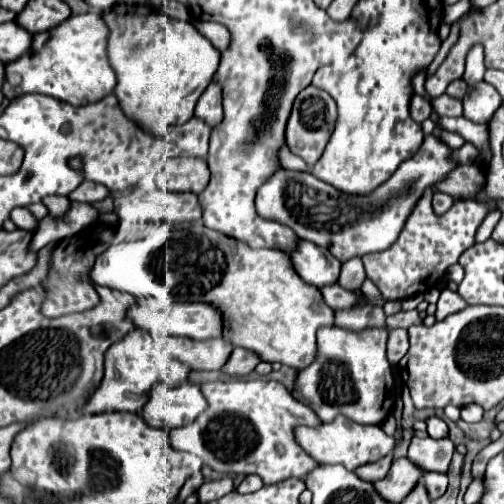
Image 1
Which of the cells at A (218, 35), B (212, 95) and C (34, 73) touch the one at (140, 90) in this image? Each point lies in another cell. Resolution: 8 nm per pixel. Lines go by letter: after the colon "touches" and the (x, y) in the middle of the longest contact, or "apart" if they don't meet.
A: touches (204, 37)
B: touches (201, 95)
C: touches (107, 50)

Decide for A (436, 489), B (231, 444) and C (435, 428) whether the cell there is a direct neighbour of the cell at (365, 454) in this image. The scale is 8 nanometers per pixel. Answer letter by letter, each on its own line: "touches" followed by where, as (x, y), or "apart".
A: apart
B: touches (301, 446)
C: apart

